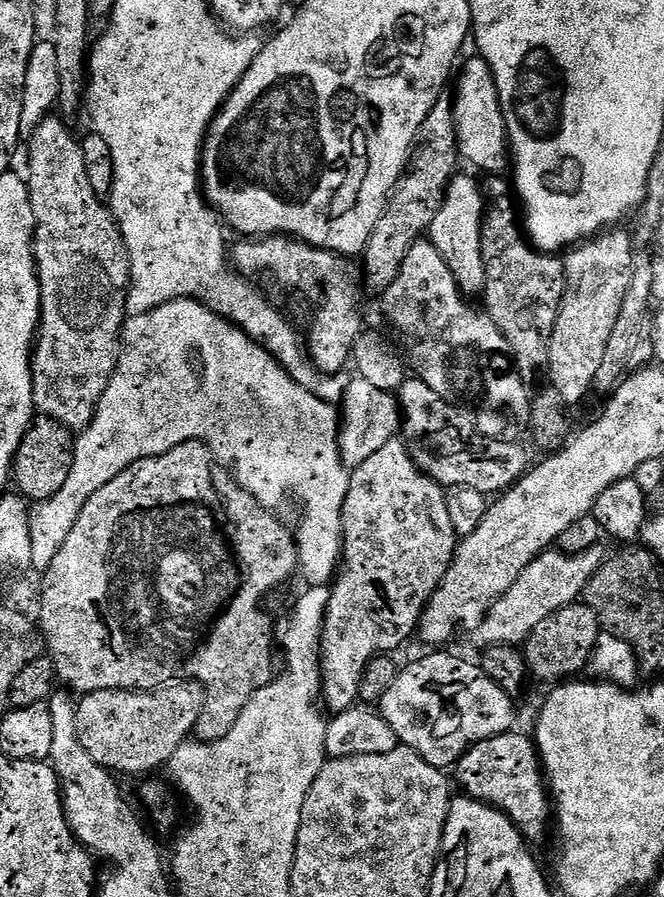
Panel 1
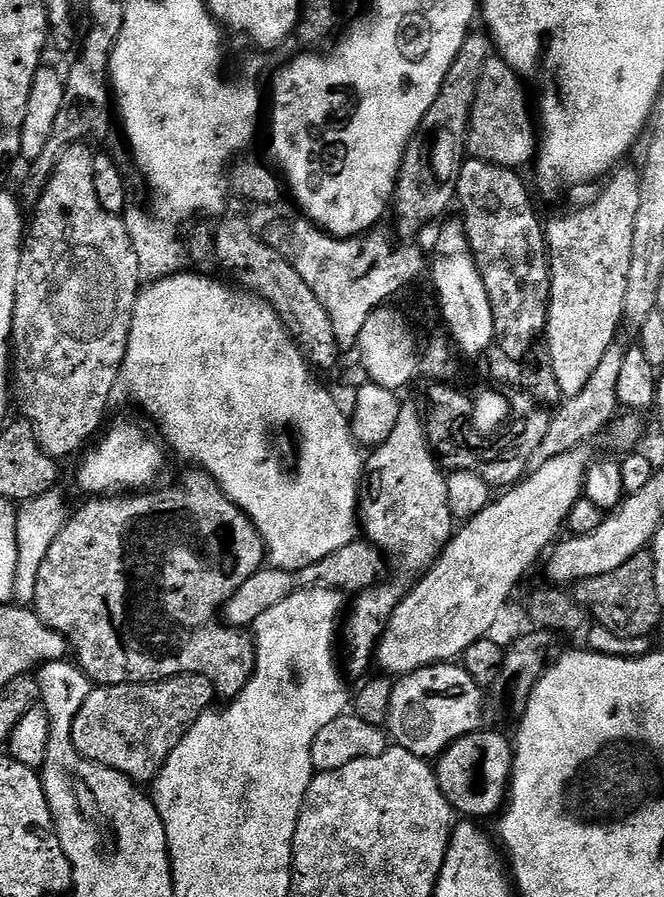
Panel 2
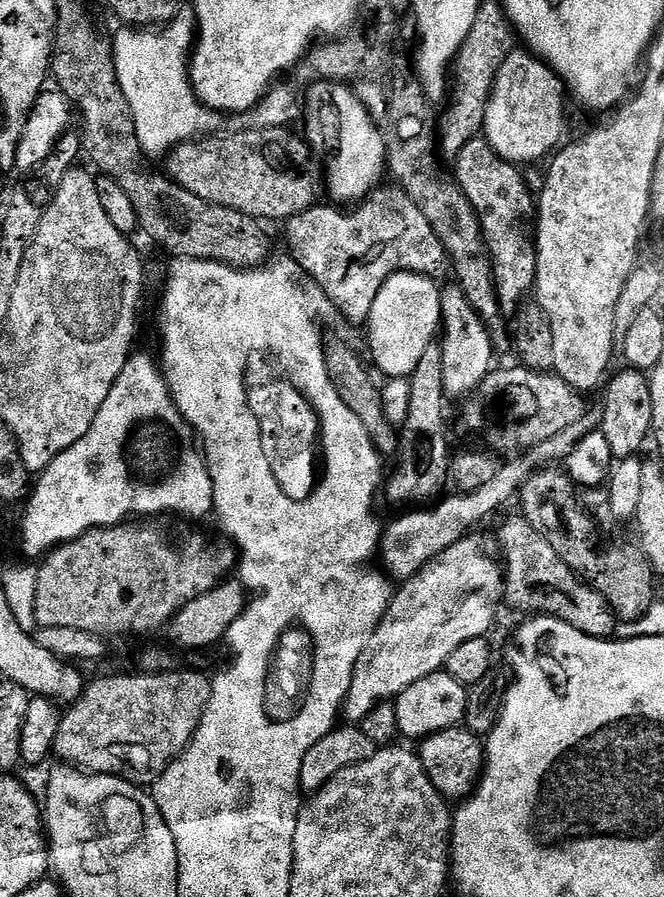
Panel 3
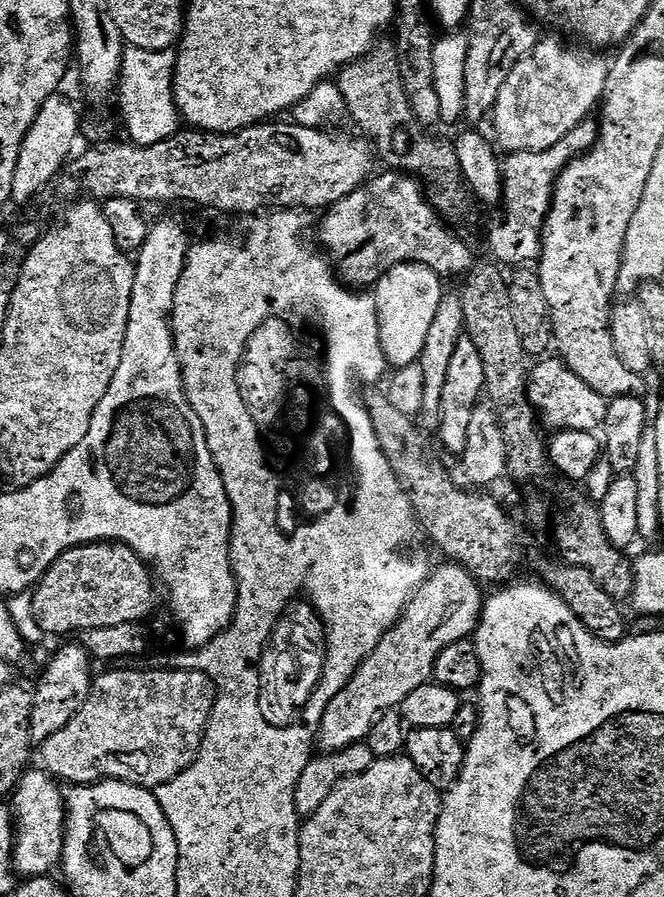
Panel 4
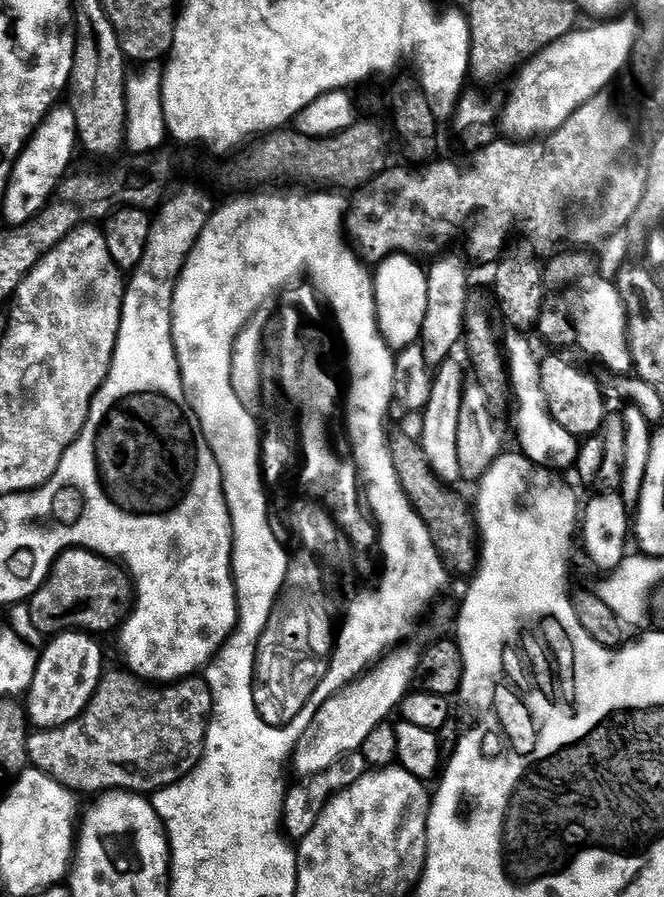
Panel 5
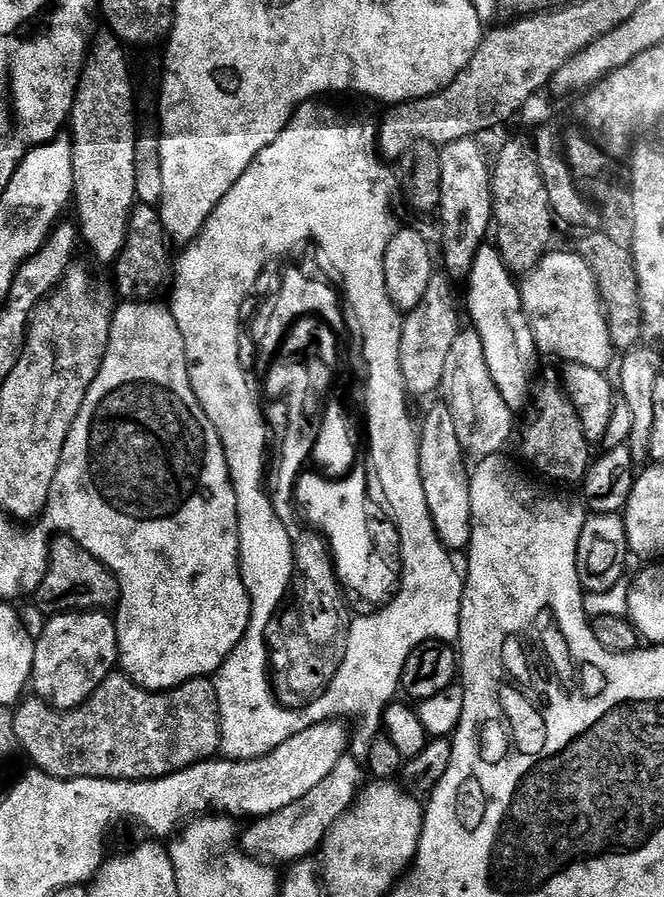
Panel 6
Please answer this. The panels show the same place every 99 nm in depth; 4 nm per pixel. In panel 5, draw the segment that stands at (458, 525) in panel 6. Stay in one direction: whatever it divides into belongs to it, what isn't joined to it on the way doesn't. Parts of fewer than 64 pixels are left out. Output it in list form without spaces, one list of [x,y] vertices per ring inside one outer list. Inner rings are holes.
[[[456,358],[445,360],[439,365],[432,379],[430,402],[426,402],[426,406],[422,409],[424,421],[420,424],[418,447],[424,452],[433,474],[445,486],[453,486],[452,484],[465,479],[462,462],[458,462],[458,418],[462,414],[462,394],[465,383],[463,366],[456,361]]]

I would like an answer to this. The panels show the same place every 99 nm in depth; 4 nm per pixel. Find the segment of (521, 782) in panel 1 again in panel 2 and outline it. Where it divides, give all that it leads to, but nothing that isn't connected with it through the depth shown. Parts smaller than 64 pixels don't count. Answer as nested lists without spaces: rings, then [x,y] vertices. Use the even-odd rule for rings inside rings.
[[[467,732],[440,753],[434,764],[436,782],[453,813],[464,818],[499,813],[506,800],[512,774],[510,740],[500,732]]]

